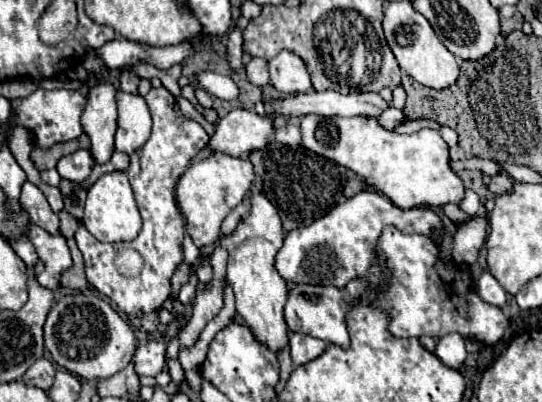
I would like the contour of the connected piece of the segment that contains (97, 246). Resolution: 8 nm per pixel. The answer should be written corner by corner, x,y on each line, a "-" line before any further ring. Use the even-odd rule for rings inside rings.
153,88
147,96
147,106
153,116
153,130
149,140
141,150
130,156
130,164
127,170
129,182
135,192
135,200
143,218
143,228
137,236
137,242
141,242
141,254
145,260
145,268
141,276
137,278
125,278
121,276
115,266
113,258
117,254
117,248
113,244
103,244
89,231
80,225
74,238
76,244
85,255
85,276
87,282
111,298
111,302
117,304
117,308
127,316
141,318
147,312
157,310
169,296
169,280
175,272
175,268
183,262
183,220
179,216
177,206
173,204
173,190
177,186
177,180
185,174
185,170
191,166
191,160
197,156
197,152
207,144
209,136
207,132
193,120
187,120
177,100
167,88
-
139,164
139,166
137,166
-
149,242
149,244
143,244

